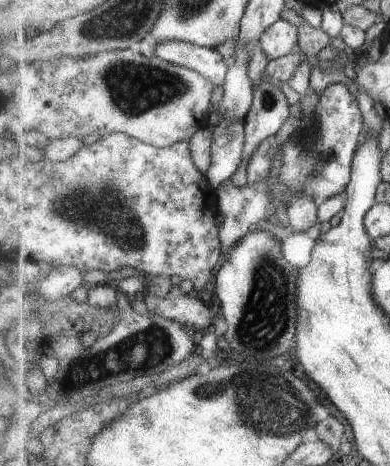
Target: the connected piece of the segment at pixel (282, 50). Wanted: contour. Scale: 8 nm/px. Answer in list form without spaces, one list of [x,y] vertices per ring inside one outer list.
[[[278,20],[262,34],[259,51],[266,54],[270,60],[292,54],[298,49],[299,30],[288,20]]]

